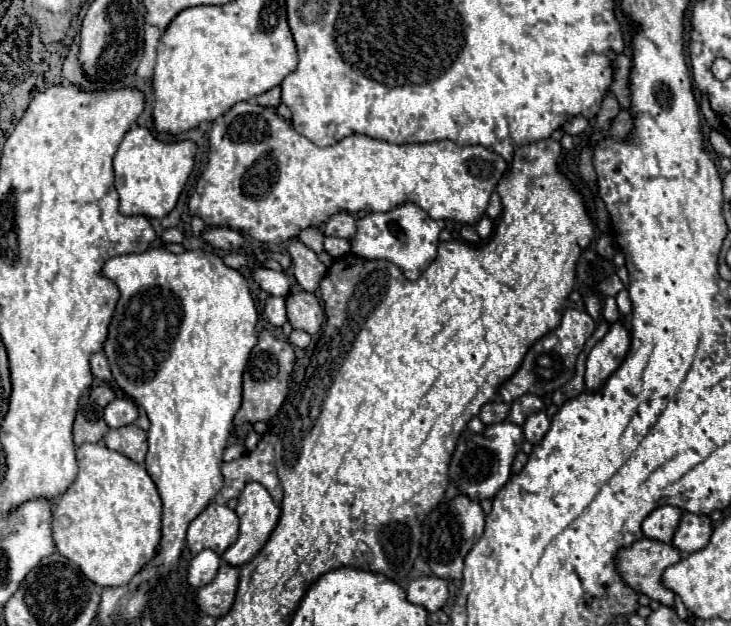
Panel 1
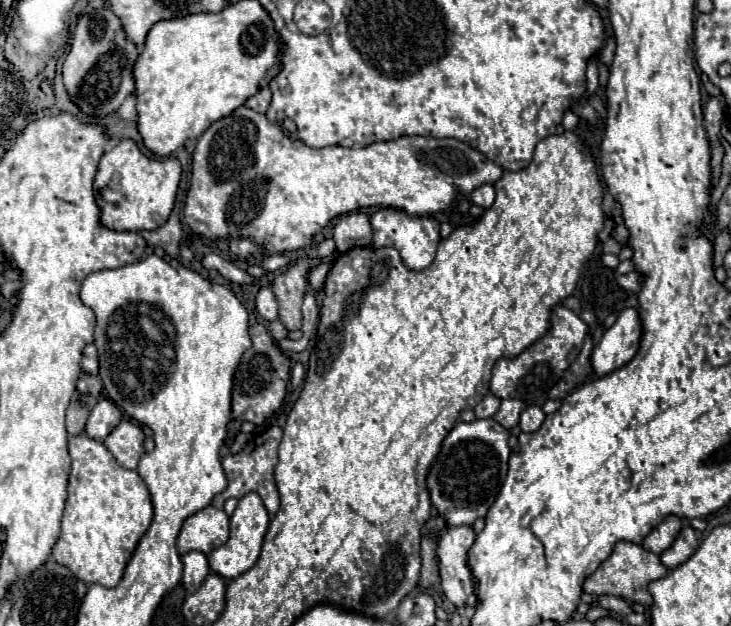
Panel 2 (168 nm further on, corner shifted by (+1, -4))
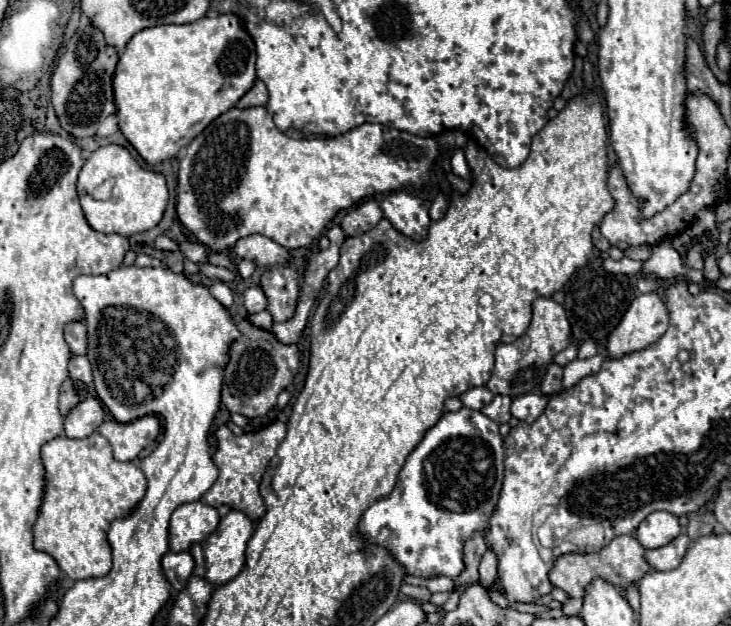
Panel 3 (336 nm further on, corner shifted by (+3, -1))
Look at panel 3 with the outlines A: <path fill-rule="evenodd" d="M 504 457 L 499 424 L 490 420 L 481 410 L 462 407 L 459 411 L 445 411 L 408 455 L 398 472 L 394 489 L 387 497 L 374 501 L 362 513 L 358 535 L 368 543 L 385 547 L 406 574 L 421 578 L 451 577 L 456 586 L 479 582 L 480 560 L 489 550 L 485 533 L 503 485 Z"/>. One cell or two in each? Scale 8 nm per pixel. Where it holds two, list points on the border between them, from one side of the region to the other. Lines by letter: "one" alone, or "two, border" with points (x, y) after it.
A: two, border (484, 534), (477, 530), (463, 543), (462, 559), (464, 567), (455, 579)

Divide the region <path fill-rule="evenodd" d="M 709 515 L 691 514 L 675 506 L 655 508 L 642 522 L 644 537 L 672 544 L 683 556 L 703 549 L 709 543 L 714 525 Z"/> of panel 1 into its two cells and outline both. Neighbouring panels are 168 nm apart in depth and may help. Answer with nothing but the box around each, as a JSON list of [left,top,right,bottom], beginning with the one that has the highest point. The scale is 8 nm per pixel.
[[642,505,682,544],[672,511,714,556]]

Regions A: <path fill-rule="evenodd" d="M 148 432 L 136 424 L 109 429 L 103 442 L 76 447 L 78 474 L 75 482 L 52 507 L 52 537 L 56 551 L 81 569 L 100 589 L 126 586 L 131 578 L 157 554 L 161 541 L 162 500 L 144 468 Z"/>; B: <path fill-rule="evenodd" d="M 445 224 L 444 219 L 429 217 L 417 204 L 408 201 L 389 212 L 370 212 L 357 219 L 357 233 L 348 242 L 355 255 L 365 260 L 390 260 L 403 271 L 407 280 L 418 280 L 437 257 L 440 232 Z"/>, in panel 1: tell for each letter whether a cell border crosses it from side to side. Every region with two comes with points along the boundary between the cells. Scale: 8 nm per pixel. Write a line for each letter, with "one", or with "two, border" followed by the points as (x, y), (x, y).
A: two, border (102, 442), (110, 449), (114, 449), (143, 465)
B: one

